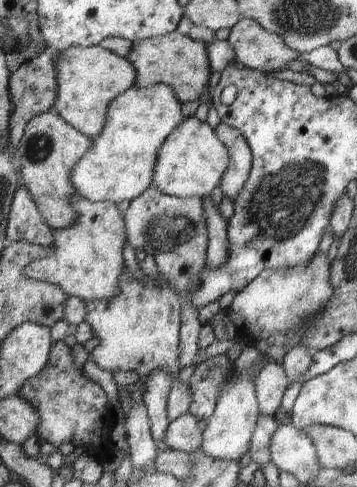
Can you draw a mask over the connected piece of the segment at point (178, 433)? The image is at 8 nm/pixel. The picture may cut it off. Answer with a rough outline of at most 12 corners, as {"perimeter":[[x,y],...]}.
{"perimeter":[[186,413],[168,425],[163,441],[191,453],[201,447],[204,421]]}

